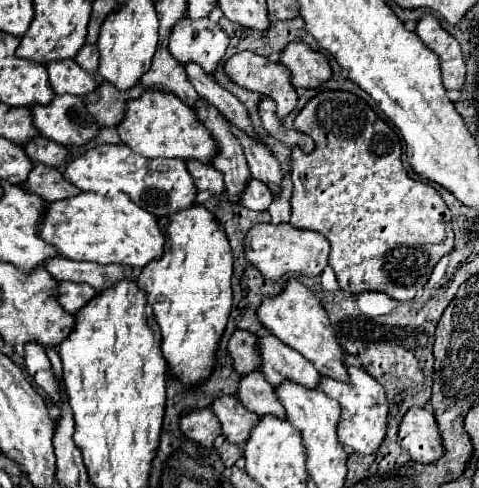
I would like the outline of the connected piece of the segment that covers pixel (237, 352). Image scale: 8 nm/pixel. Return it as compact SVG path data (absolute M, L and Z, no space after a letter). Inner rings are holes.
M235 330L231 334L227 352L233 358L233 368L239 374L253 372L259 366L259 352L257 352L257 336L247 330Z

